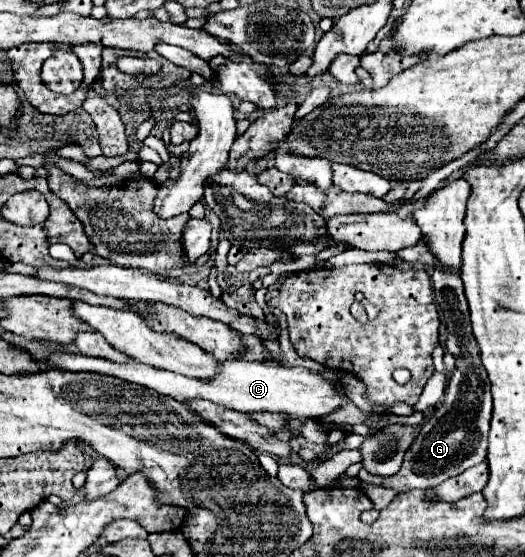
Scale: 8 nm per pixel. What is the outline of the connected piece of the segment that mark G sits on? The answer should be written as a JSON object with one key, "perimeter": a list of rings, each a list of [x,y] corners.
{"perimeter":[[[434,270],[432,274],[434,300],[442,310],[444,324],[448,328],[446,350],[456,360],[456,370],[450,374],[444,400],[436,406],[434,414],[422,424],[414,444],[404,454],[404,462],[398,474],[394,476],[372,476],[364,468],[360,468],[358,478],[368,484],[392,488],[396,494],[404,494],[408,490],[426,490],[438,486],[440,482],[462,474],[464,470],[486,460],[488,448],[488,430],[490,430],[490,414],[492,414],[492,394],[490,380],[480,362],[480,350],[470,326],[470,310],[462,290],[460,274]]]}

